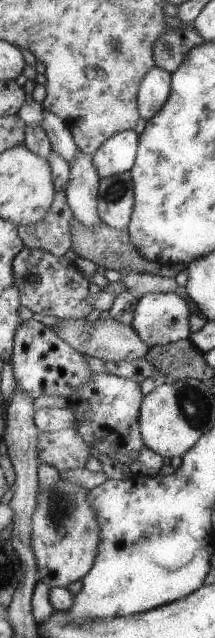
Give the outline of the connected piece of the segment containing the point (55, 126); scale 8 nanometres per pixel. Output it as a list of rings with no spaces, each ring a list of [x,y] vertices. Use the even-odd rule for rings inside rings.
[[[44,110],[44,124],[42,126],[49,135],[53,150],[57,151],[67,162],[71,162],[80,153],[73,133],[61,117]]]

